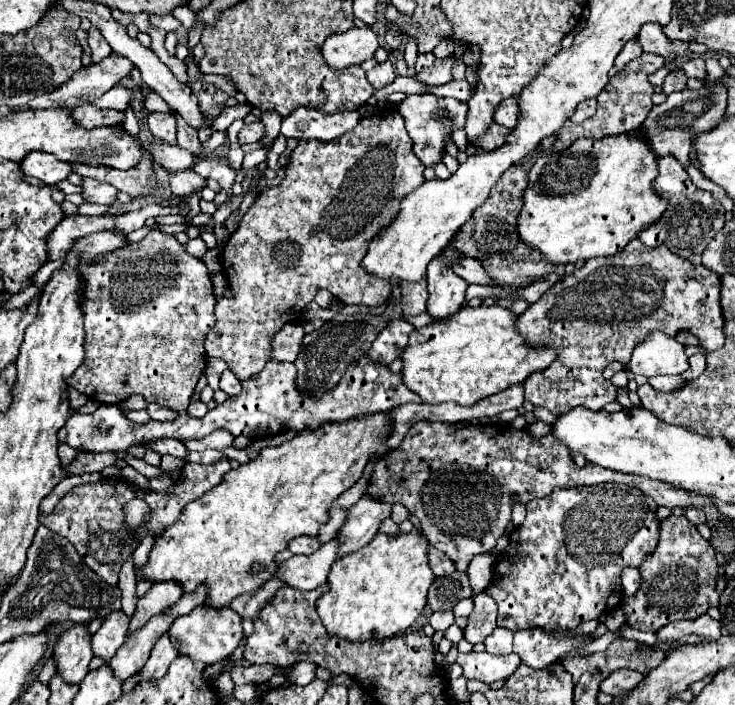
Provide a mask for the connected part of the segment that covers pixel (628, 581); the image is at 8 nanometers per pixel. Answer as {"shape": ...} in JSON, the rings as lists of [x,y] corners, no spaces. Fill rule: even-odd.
{"shape":[[[623,568],[621,572],[621,582],[623,582],[623,594],[629,598],[629,596],[635,596],[635,592],[639,590],[639,584],[641,584],[641,574],[637,568]]]}

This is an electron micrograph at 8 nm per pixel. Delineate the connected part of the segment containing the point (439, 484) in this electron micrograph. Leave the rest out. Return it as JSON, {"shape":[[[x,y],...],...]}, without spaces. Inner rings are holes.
{"shape":[[[427,422],[411,426],[403,444],[373,466],[367,496],[387,504],[403,504],[421,522],[429,542],[453,560],[459,572],[465,572],[471,558],[495,548],[507,522],[511,520],[513,496],[523,504],[533,498],[549,496],[553,488],[581,488],[603,482],[629,484],[651,496],[659,506],[687,508],[691,494],[671,488],[647,476],[611,472],[587,462],[579,468],[567,448],[553,436],[533,440],[529,430],[515,430],[509,424],[481,424],[453,430],[445,422]]]}

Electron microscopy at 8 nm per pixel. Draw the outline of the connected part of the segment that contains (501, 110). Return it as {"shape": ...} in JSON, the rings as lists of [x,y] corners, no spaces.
{"shape":[[[511,96],[511,98],[507,98],[507,100],[503,100],[503,102],[499,104],[499,108],[495,110],[493,122],[511,128],[511,126],[517,124],[517,114],[519,114],[519,108],[517,108],[517,96]]]}

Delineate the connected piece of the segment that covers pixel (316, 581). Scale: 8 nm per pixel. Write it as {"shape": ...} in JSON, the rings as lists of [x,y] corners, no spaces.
{"shape":[[[331,540],[311,556],[291,556],[289,560],[279,562],[275,576],[291,588],[313,590],[327,582],[329,568],[337,556],[337,548],[337,542]]]}

